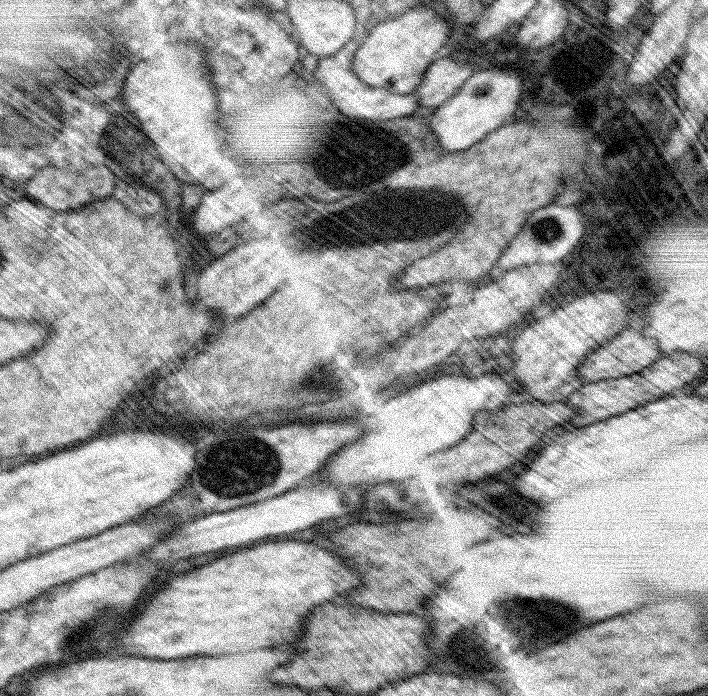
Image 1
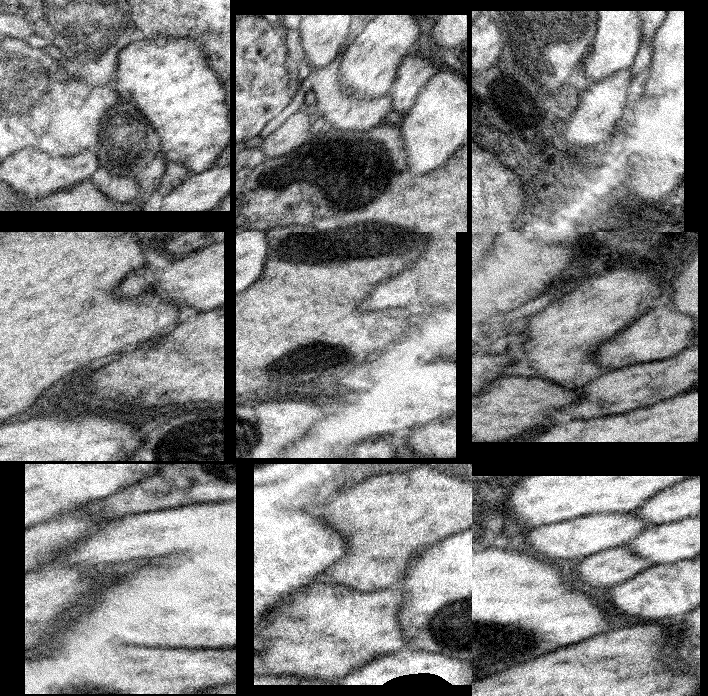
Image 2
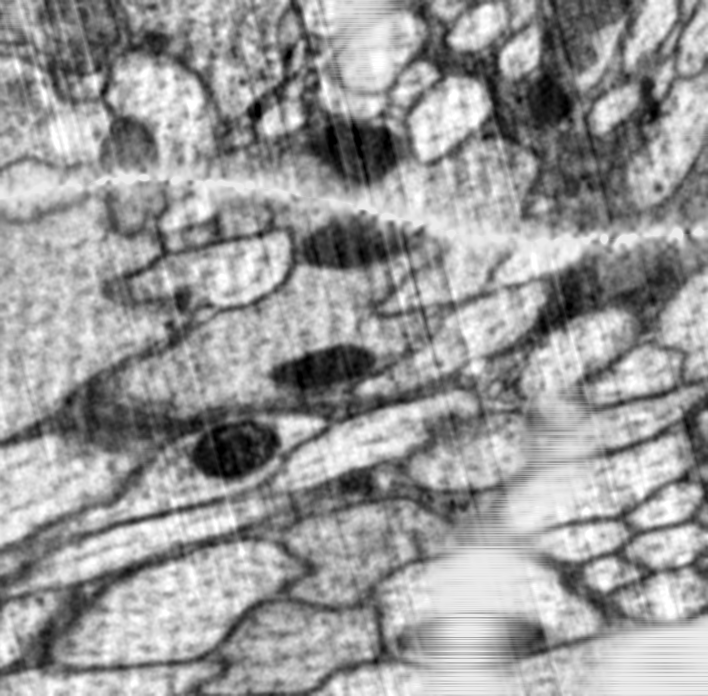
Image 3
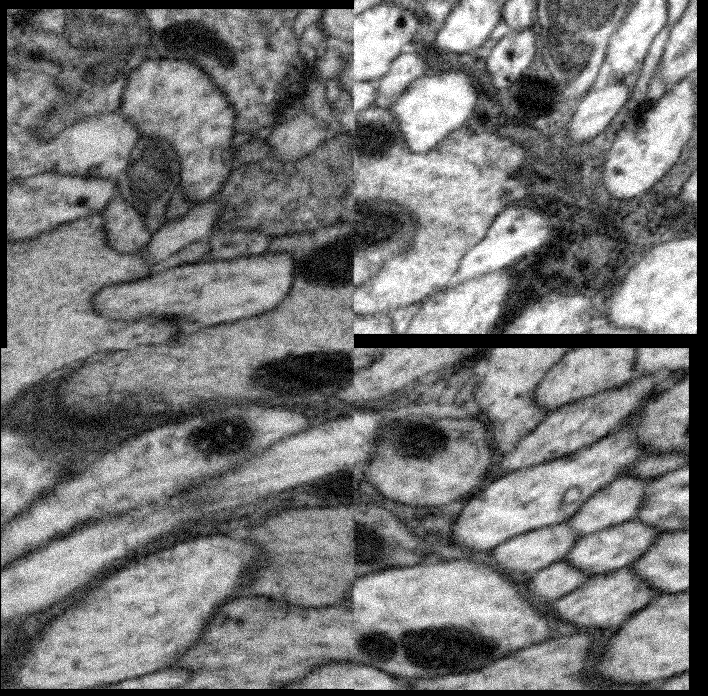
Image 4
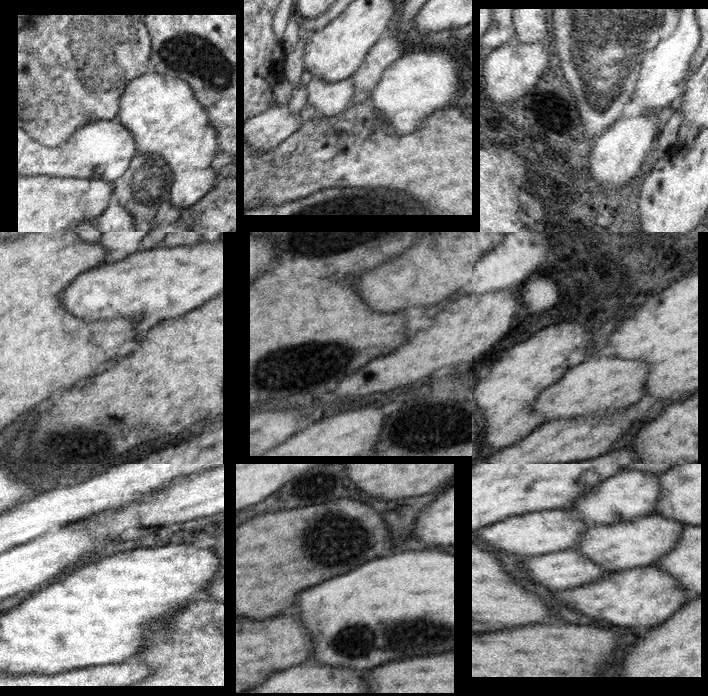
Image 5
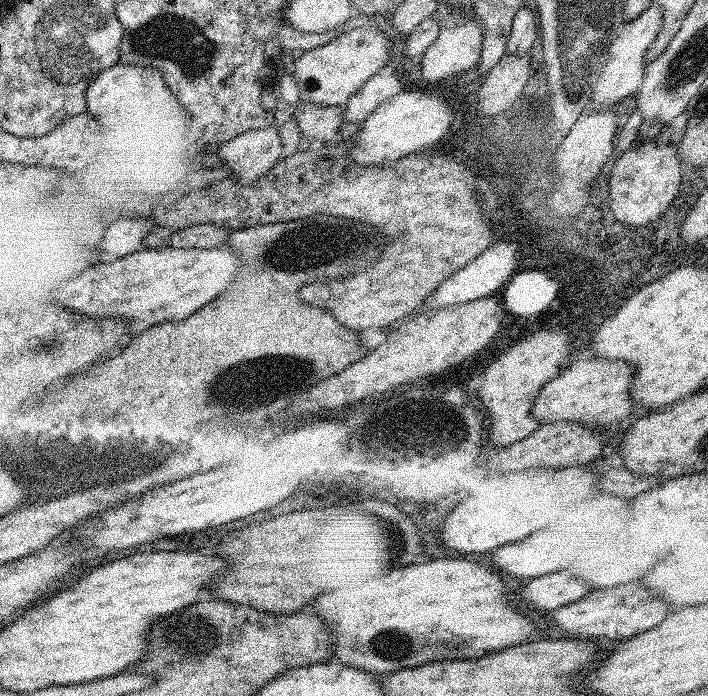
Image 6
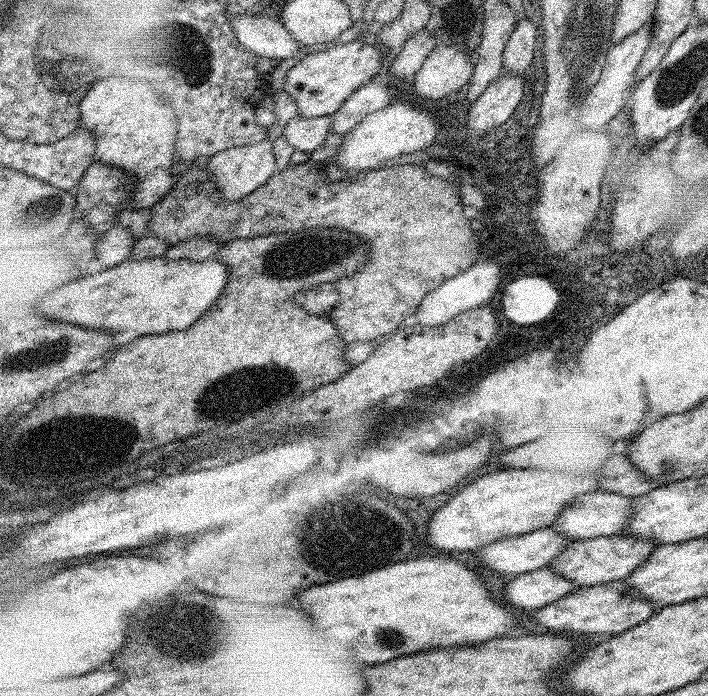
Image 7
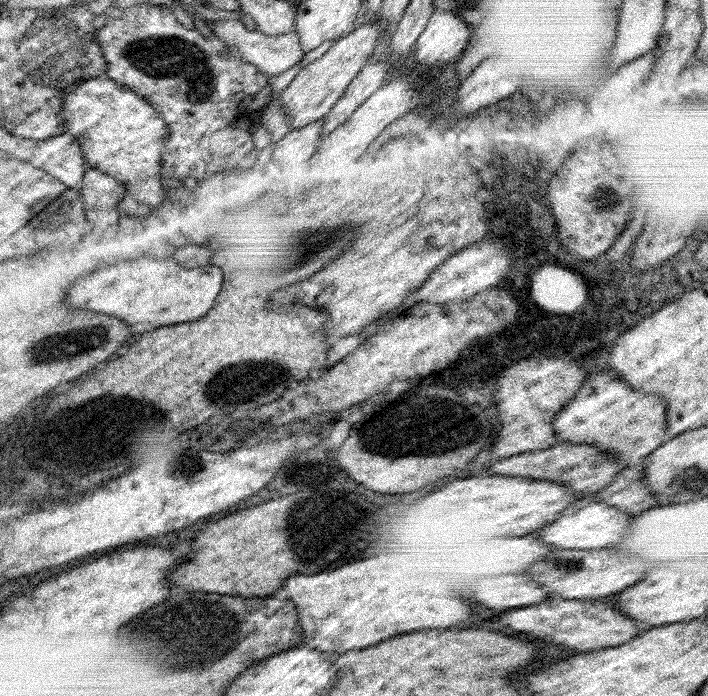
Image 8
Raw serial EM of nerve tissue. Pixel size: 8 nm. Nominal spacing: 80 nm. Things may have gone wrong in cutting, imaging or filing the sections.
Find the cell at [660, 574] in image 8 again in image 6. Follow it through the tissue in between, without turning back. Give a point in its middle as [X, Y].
[705, 570]

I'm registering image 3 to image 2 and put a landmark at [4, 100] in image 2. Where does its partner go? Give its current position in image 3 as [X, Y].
[5, 107]

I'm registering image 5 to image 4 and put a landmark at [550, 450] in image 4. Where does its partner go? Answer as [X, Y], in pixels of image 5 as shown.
[559, 451]

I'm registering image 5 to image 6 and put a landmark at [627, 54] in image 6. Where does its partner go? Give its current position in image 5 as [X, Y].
[658, 70]

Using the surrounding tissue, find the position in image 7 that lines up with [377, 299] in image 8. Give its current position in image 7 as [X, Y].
[375, 319]

